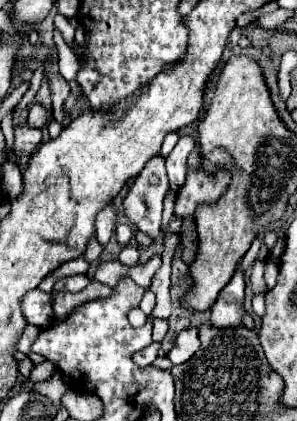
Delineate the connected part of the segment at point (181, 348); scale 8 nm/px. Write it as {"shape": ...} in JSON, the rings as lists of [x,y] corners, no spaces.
{"shape":[[[188,327],[184,331],[178,333],[178,339],[174,343],[174,347],[170,349],[168,357],[174,365],[180,365],[180,363],[186,363],[200,347],[200,341],[198,341],[198,329],[194,327]]]}

